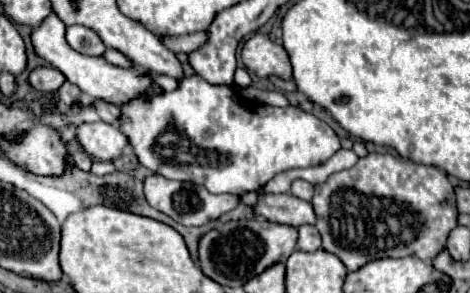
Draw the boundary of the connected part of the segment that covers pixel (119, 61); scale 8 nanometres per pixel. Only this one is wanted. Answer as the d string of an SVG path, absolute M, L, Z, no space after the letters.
M107 49L107 53L103 55L111 65L115 65L115 67L123 67L123 69L131 69L133 67L133 61L127 57L127 55L123 55L123 53L119 53L117 49Z

